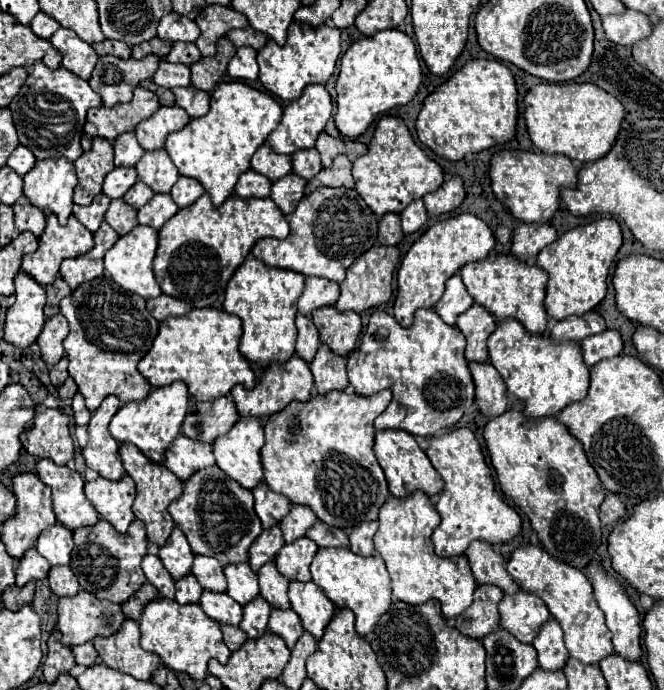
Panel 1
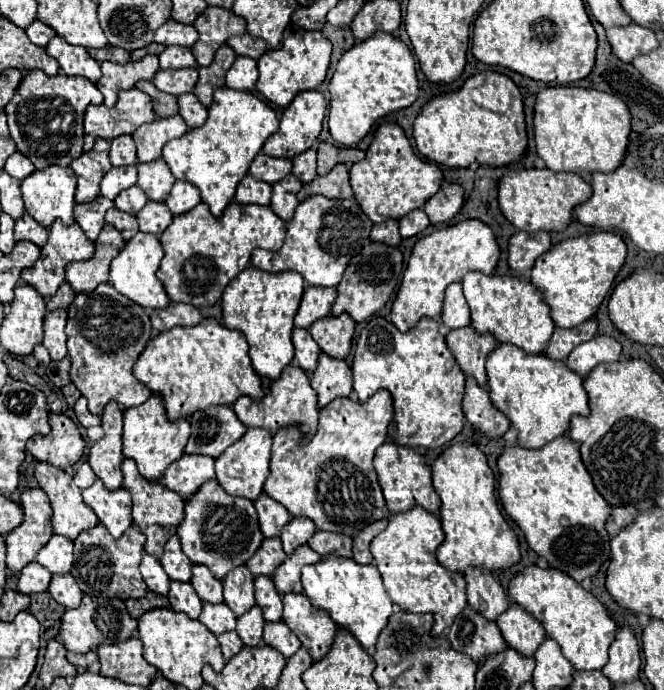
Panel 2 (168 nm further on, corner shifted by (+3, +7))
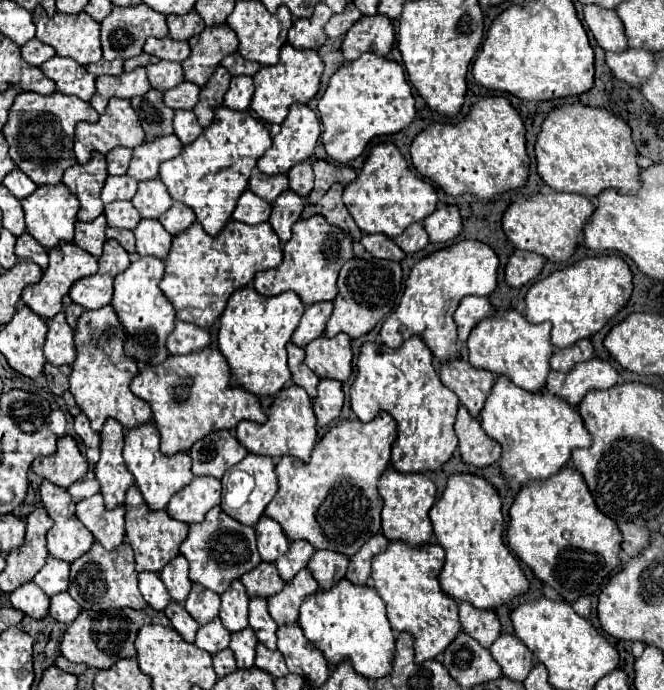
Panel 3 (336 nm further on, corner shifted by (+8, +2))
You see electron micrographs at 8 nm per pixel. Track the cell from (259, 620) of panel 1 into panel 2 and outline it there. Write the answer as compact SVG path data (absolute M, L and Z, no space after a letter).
M252 607L248 613L238 617L236 633L246 647L256 647L262 643L262 627L264 627L262 611L258 607Z

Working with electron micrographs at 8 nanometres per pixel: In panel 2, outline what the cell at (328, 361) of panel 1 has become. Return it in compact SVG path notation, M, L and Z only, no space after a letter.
M326 353L320 355L314 375L310 375L312 389L318 395L318 407L326 407L336 397L348 397L352 393L352 373L346 361L336 361Z

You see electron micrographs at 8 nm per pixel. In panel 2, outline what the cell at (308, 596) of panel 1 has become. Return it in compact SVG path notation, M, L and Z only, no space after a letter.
M288 593L282 597L282 621L300 639L302 647L310 653L312 661L320 661L330 651L338 627L326 613L314 611L304 593Z

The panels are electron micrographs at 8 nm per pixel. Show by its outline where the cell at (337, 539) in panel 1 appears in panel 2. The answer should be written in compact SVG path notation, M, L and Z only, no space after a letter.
M316 531L314 537L308 541L308 545L320 557L328 557L328 555L352 557L352 539L348 535L328 533L328 531Z

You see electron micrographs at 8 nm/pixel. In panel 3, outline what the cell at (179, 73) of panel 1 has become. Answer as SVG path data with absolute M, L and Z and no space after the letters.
M187 80L163 92L163 102L173 110L193 110L197 100L199 100L199 86Z

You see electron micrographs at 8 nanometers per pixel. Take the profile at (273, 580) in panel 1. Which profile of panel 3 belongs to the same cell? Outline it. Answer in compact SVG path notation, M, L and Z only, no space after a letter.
M253 596L249 602L249 626L255 630L259 642L263 642L267 648L275 648L277 624L267 612L267 600L261 596Z

